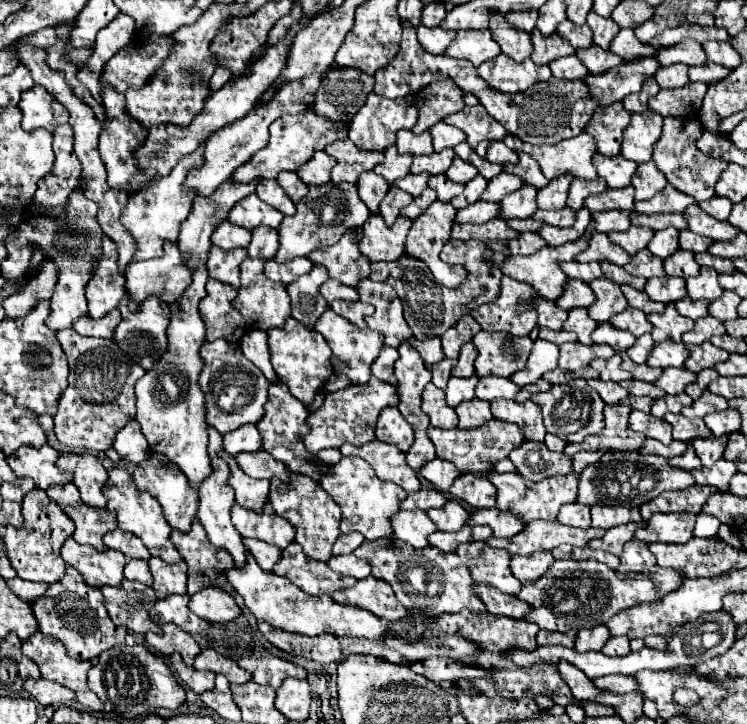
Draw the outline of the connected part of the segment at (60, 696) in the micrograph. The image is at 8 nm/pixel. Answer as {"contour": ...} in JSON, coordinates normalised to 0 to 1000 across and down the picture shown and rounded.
{"contour":[[[37,938],[32,941],[32,954],[40,957],[43,965],[48,965],[54,974],[72,974],[72,977],[80,977],[80,974],[88,974],[91,968],[96,968],[102,960],[96,957],[96,952],[88,952],[72,941],[62,941],[62,938]]]}

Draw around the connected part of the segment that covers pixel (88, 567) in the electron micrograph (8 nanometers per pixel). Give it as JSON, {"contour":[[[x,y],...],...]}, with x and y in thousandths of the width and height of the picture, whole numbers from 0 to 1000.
{"contour":[[[91,744],[83,753],[83,772],[104,786],[120,811],[137,808],[158,808],[166,794],[163,786],[169,780],[169,767],[153,758],[129,761],[118,753],[107,753],[99,744]]]}

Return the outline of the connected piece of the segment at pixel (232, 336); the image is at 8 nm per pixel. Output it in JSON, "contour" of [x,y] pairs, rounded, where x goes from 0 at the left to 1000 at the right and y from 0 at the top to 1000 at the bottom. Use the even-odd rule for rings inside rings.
{"contour":[[[289,385],[276,391],[278,407],[268,416],[268,435],[276,449],[276,471],[303,468],[308,474],[319,474],[329,460],[329,446],[324,435],[311,427],[311,413],[316,413],[316,399],[311,394],[300,394]]]}

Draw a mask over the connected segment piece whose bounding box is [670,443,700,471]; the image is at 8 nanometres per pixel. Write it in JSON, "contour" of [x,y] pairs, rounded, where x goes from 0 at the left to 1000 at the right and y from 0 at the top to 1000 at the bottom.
{"contour":[[[921,612],[918,626],[916,626],[916,628],[910,628],[910,631],[900,631],[900,634],[897,634],[897,642],[900,642],[900,645],[918,648],[918,651],[926,651],[926,648],[937,645],[937,634],[932,634],[932,626],[929,626],[926,615]]]}

